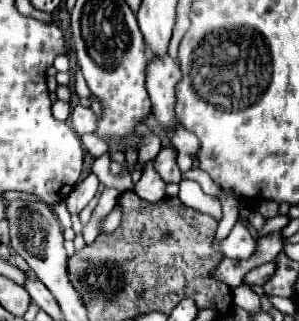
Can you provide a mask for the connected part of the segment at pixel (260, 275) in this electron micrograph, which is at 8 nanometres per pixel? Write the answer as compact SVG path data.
M267 262L267 264L261 264L257 268L253 268L247 276L245 276L245 282L247 284L257 284L257 286L263 286L273 274L275 274L275 262Z

